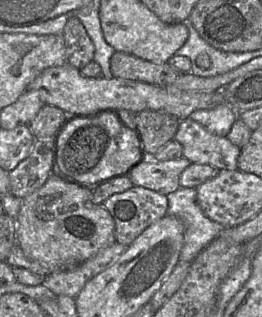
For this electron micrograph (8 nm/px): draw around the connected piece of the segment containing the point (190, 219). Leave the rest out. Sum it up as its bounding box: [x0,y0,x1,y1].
[166,187,225,263]

